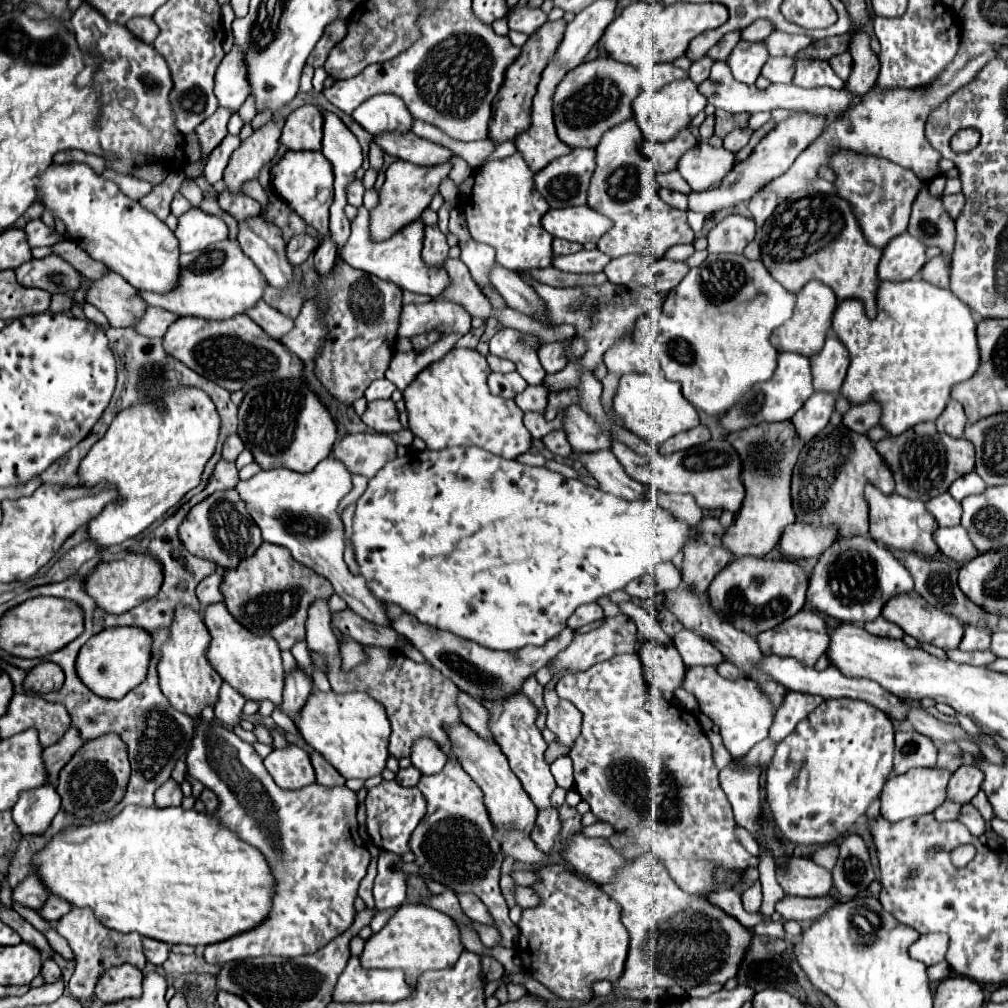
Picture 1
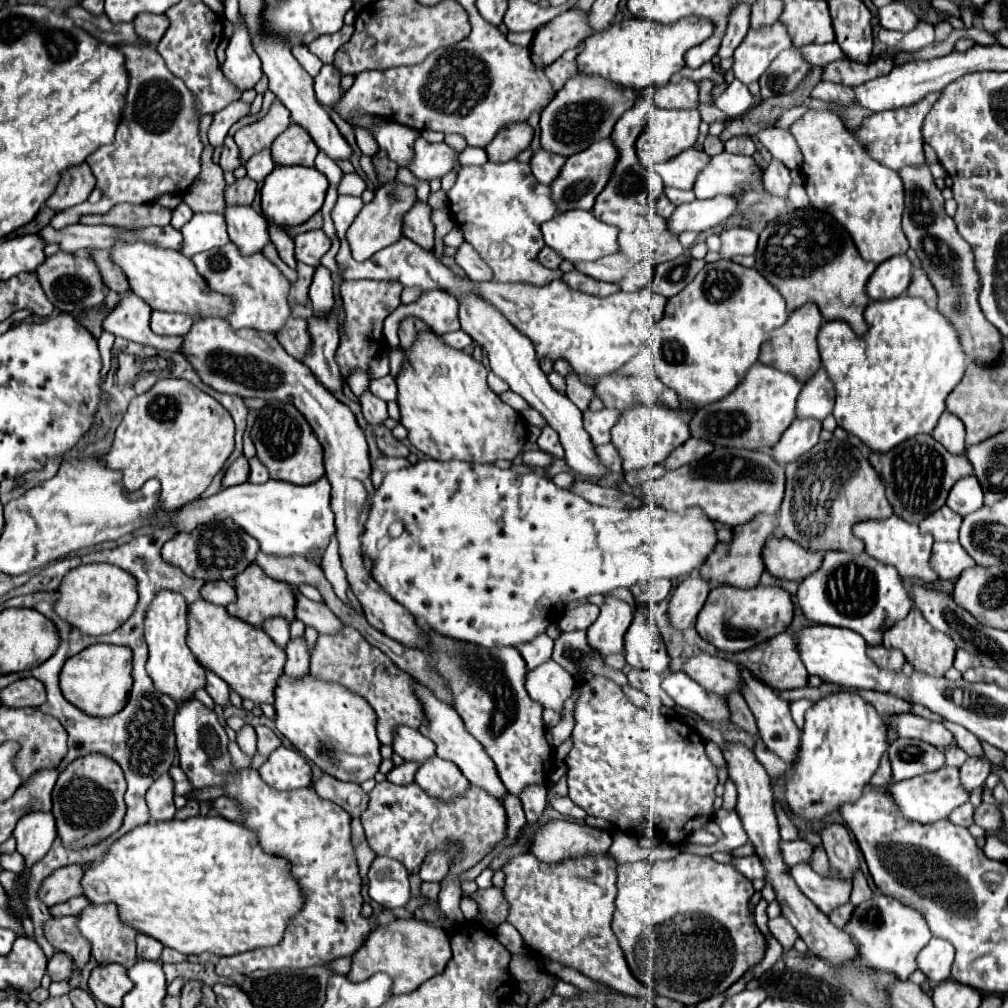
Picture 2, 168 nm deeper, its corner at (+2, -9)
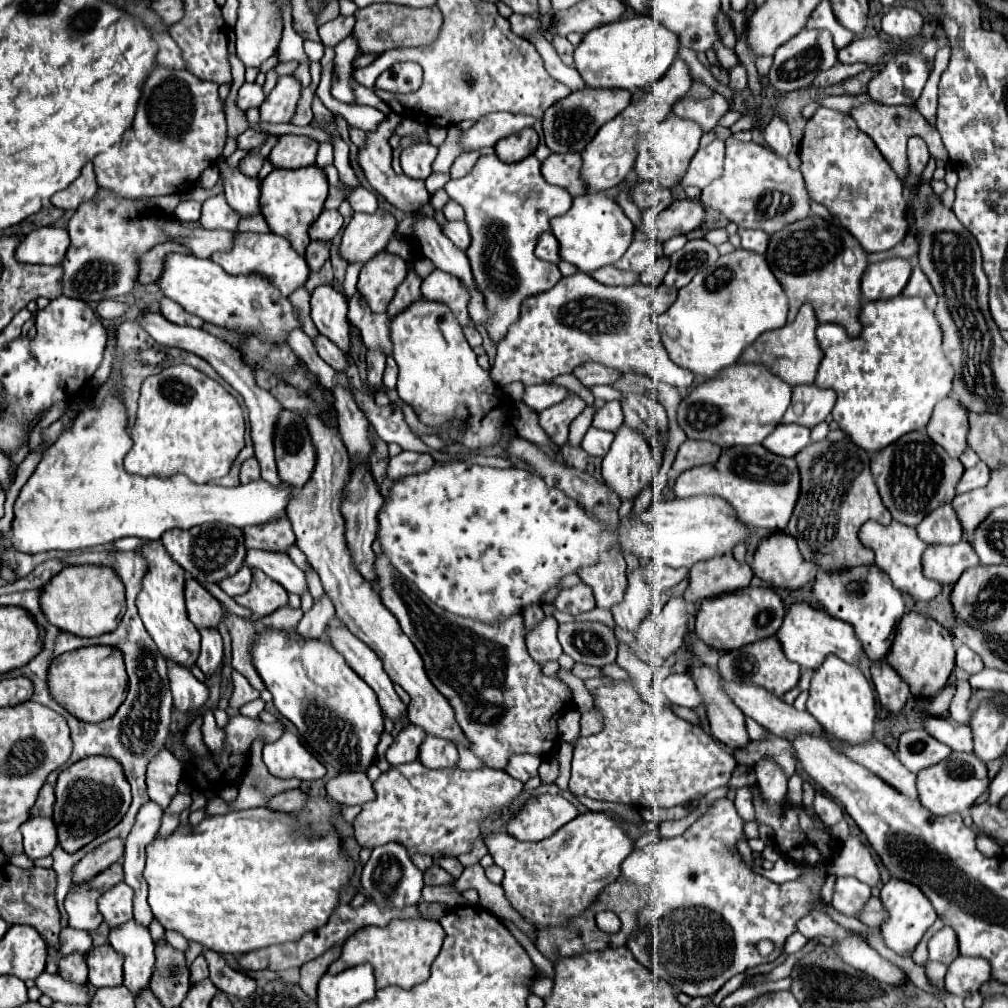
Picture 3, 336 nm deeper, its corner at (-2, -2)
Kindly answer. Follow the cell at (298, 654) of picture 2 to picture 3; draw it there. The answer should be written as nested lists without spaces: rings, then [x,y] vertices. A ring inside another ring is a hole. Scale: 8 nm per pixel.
[[[321,597],[313,603],[313,607],[303,615],[303,619],[297,625],[297,635],[303,639],[319,639],[325,633],[325,627],[329,623],[329,617],[335,615],[333,603],[329,603],[327,597]]]

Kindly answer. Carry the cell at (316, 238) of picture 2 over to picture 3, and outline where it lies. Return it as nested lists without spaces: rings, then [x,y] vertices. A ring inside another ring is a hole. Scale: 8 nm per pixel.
[[[323,211],[317,217],[317,221],[309,227],[309,237],[313,241],[331,243],[341,227],[343,227],[343,217],[339,215],[339,211]]]

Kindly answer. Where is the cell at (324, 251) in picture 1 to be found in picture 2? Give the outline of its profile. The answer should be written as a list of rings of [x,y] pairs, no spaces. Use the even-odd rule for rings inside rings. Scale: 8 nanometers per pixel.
[[[317,266],[313,276],[313,284],[309,290],[309,302],[315,316],[329,316],[329,308],[333,308],[333,280],[331,272],[325,266]]]

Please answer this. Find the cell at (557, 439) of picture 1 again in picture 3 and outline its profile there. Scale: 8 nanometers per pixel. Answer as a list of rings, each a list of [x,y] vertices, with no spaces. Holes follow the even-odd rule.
[[[577,395],[565,397],[561,403],[539,413],[539,425],[557,447],[563,447],[569,437],[571,421],[585,409],[585,401]]]

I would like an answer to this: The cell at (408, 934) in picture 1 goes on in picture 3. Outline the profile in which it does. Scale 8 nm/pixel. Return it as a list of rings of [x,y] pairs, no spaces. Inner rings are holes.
[[[397,919],[397,921],[391,921],[387,927],[367,927],[357,931],[343,945],[341,959],[337,959],[329,967],[329,973],[335,975],[355,965],[369,963],[375,967],[379,989],[389,985],[411,989],[413,985],[429,977],[429,969],[441,951],[443,939],[445,939],[445,931],[439,925],[439,921],[433,921],[433,919]]]

